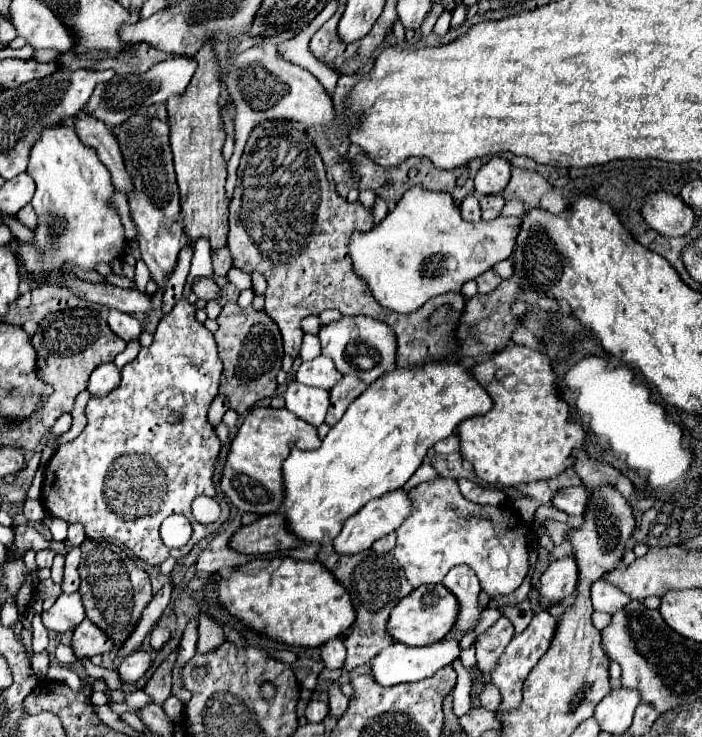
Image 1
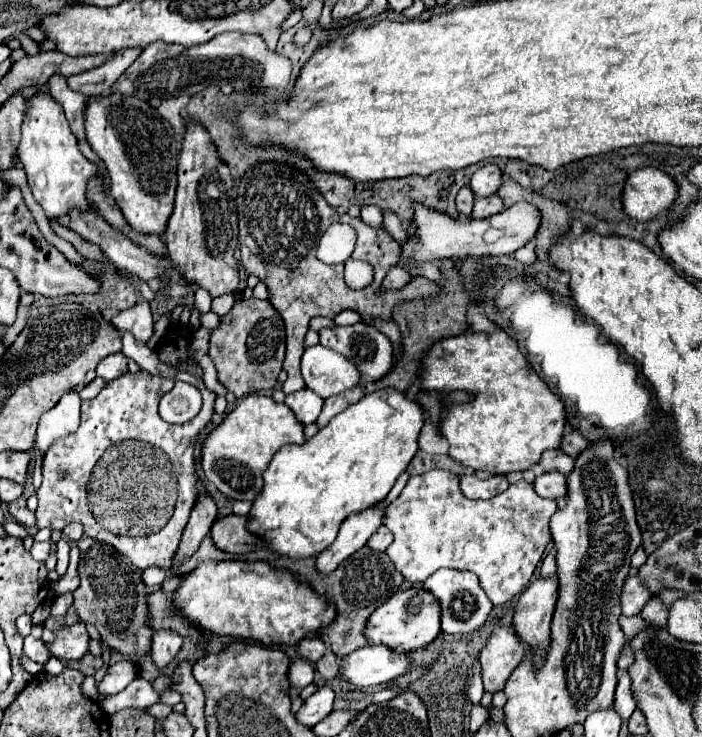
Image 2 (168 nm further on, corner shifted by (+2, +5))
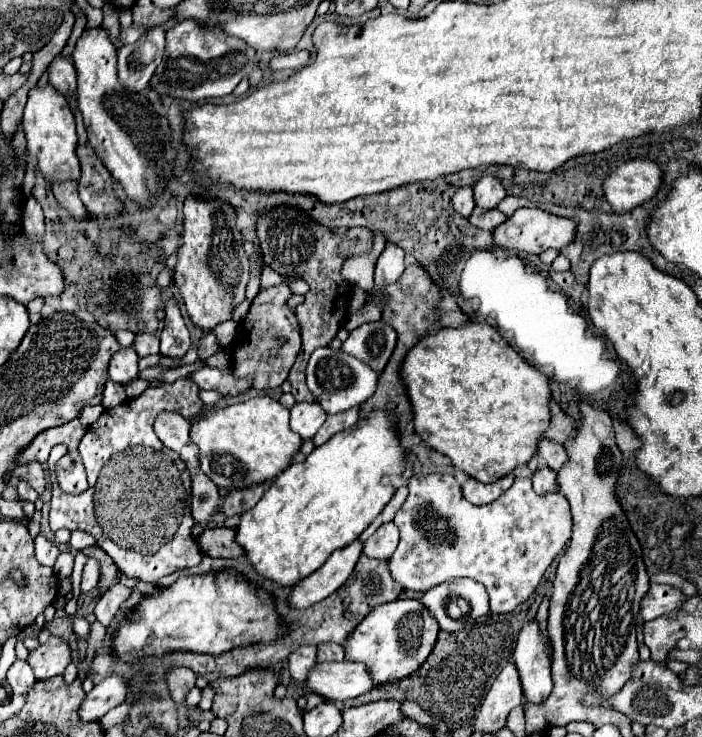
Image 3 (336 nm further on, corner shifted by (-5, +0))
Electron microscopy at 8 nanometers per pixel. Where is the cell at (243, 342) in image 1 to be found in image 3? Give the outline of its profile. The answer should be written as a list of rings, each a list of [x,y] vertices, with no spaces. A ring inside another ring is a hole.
[[[298,276],[284,278],[282,284],[264,288],[256,294],[252,300],[252,310],[244,320],[250,320],[250,328],[244,328],[234,350],[234,364],[232,372],[234,376],[252,376],[254,378],[254,388],[256,390],[266,390],[266,388],[278,388],[286,378],[288,372],[300,352],[300,328],[298,328],[298,318],[292,308],[288,308],[288,298],[292,296],[290,282],[296,280]]]

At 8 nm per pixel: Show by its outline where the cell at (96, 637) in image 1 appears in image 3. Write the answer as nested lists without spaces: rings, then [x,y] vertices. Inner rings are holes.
[[[50,636],[46,644],[30,650],[26,662],[32,666],[36,680],[48,680],[62,674],[64,668],[70,664],[70,646],[62,638]]]

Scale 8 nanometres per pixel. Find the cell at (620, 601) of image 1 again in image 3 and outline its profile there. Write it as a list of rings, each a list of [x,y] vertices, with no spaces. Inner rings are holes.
[[[650,584],[650,590],[642,600],[640,616],[642,616],[644,622],[654,620],[654,618],[658,618],[662,614],[670,614],[674,610],[680,610],[684,600],[686,600],[684,594],[680,594],[680,590],[676,586]]]

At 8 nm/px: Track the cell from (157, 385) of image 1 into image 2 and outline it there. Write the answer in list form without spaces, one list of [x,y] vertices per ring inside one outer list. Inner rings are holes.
[[[175,325],[169,331],[167,341],[159,345],[157,355],[161,363],[169,363],[175,369],[173,379],[153,375],[141,369],[137,373],[125,373],[115,381],[109,381],[97,397],[83,401],[79,429],[73,435],[55,441],[45,453],[43,483],[37,491],[39,507],[35,511],[39,529],[63,529],[73,521],[81,521],[85,527],[85,535],[113,545],[117,551],[125,553],[131,559],[131,563],[139,569],[171,567],[171,559],[179,547],[183,529],[189,521],[189,513],[193,511],[197,497],[205,493],[205,483],[199,479],[195,471],[195,443],[199,433],[211,423],[213,403],[217,399],[217,393],[209,391],[201,377],[187,371],[197,365],[191,353],[191,337],[187,327]],[[177,381],[187,381],[203,393],[203,407],[199,415],[183,425],[165,423],[157,413],[159,399],[167,391],[171,391]]]

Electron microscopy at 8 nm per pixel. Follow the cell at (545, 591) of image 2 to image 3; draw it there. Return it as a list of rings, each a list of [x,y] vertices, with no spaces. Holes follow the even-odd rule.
[[[528,622],[514,650],[514,664],[520,674],[524,700],[532,704],[544,702],[552,692],[552,676],[550,676],[550,660],[546,656],[544,640],[538,632],[538,622]]]

